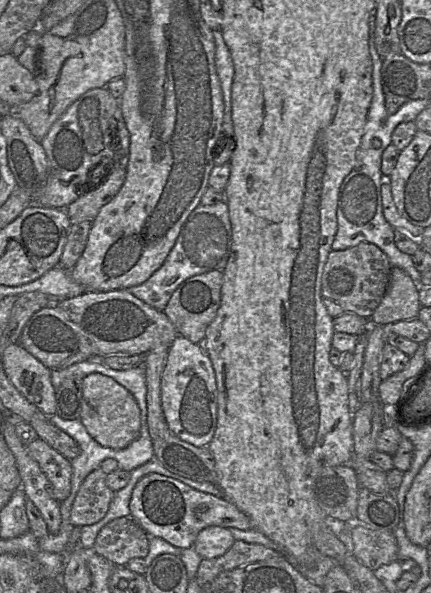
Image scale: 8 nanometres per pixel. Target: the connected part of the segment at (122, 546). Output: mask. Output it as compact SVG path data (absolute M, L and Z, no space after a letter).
M117 518L99 531L93 552L116 566L126 566L134 558L147 556L149 535L133 518Z

